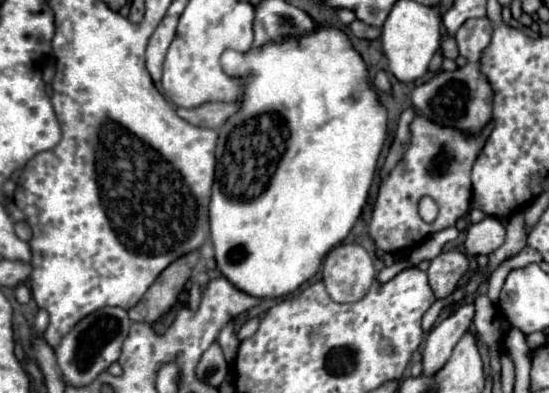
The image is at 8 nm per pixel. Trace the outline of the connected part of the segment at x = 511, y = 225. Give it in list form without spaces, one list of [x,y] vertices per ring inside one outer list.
[[[517,211],[515,215],[509,217],[507,223],[507,237],[505,243],[489,255],[489,271],[493,271],[499,263],[503,263],[505,259],[517,255],[527,243],[527,227],[525,227],[525,213]]]

